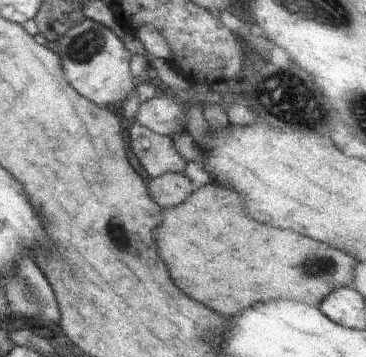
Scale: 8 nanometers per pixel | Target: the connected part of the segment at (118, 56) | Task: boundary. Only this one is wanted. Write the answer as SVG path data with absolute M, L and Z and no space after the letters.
M84 18L58 39L58 56L68 84L89 101L106 107L118 105L133 93L136 80L130 70L131 53L108 27Z

